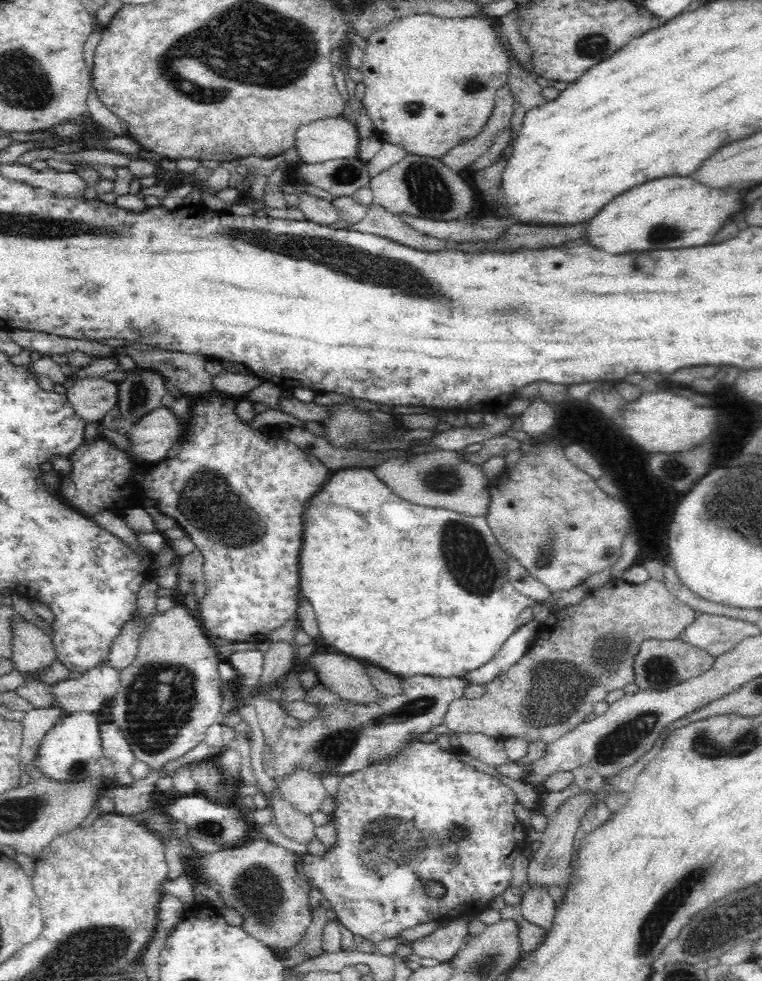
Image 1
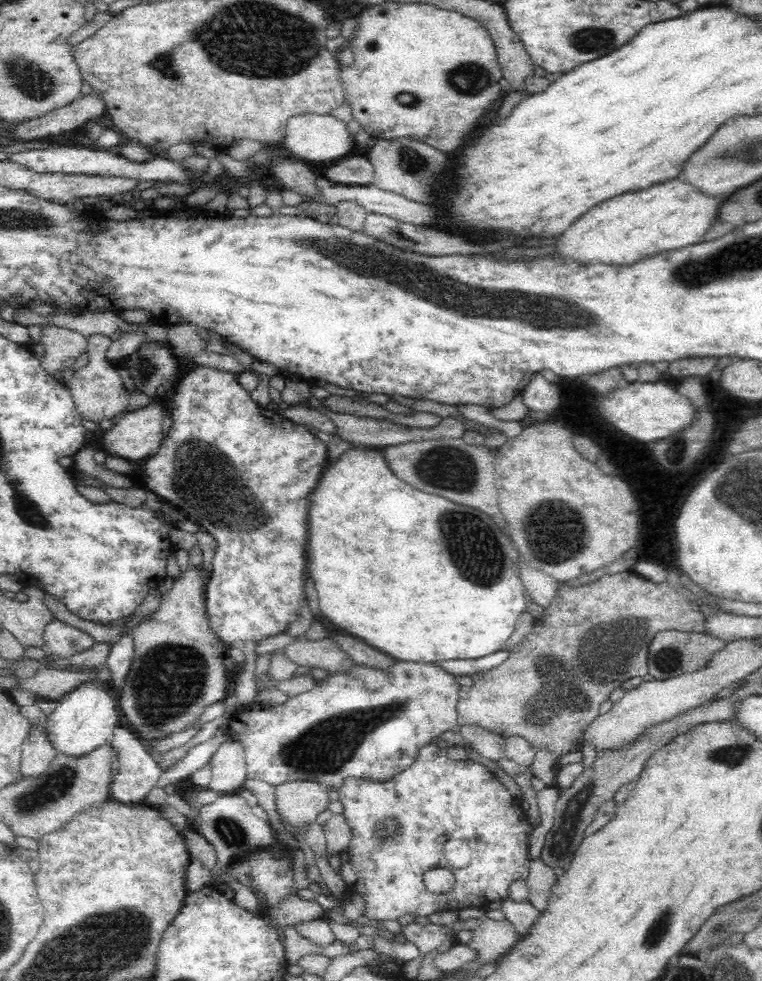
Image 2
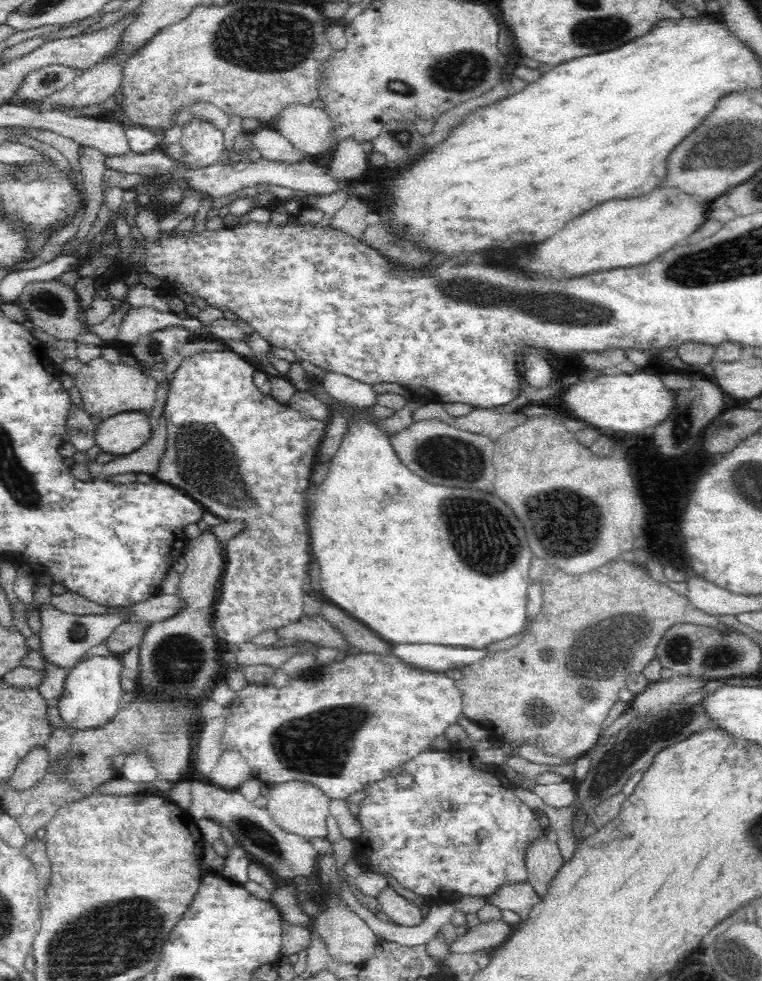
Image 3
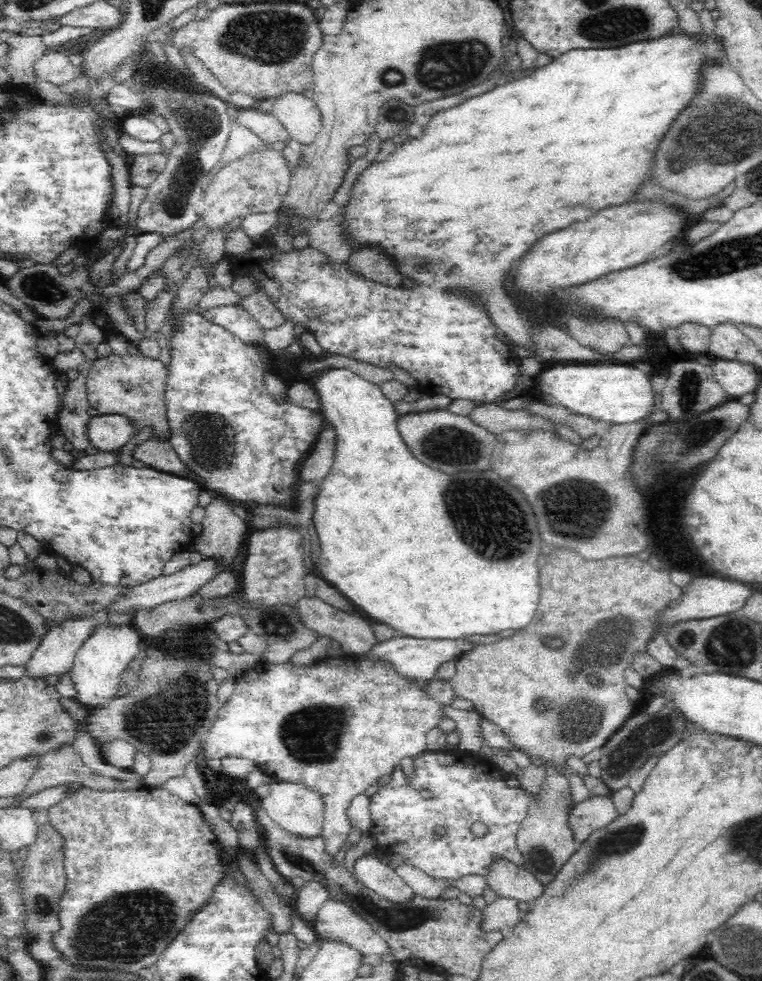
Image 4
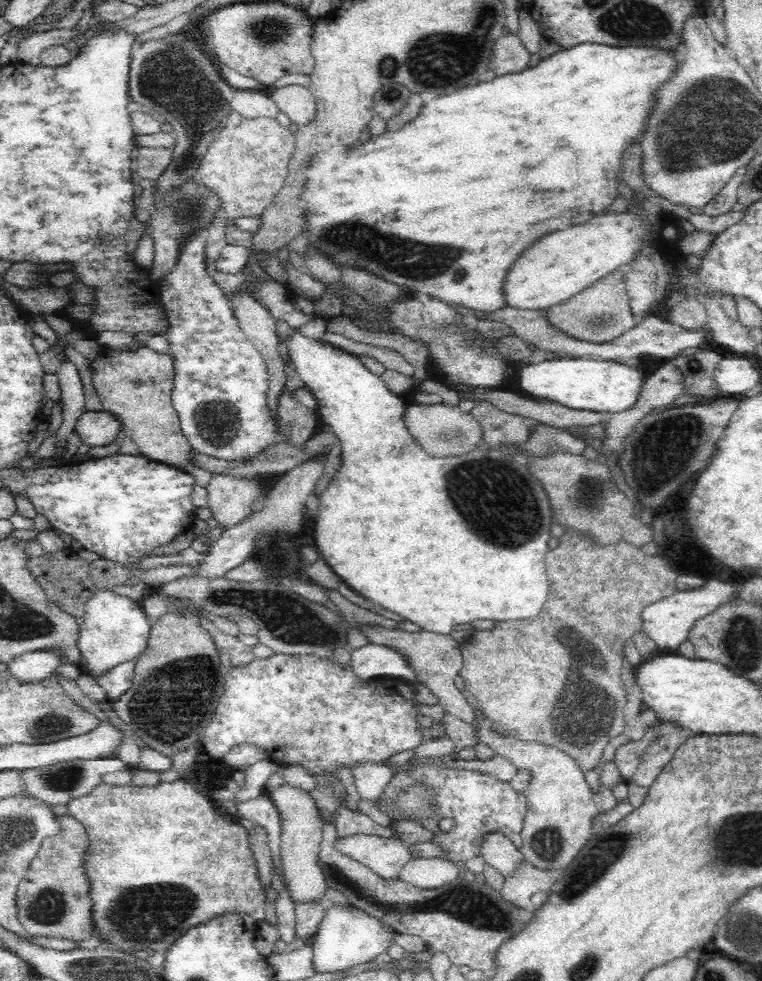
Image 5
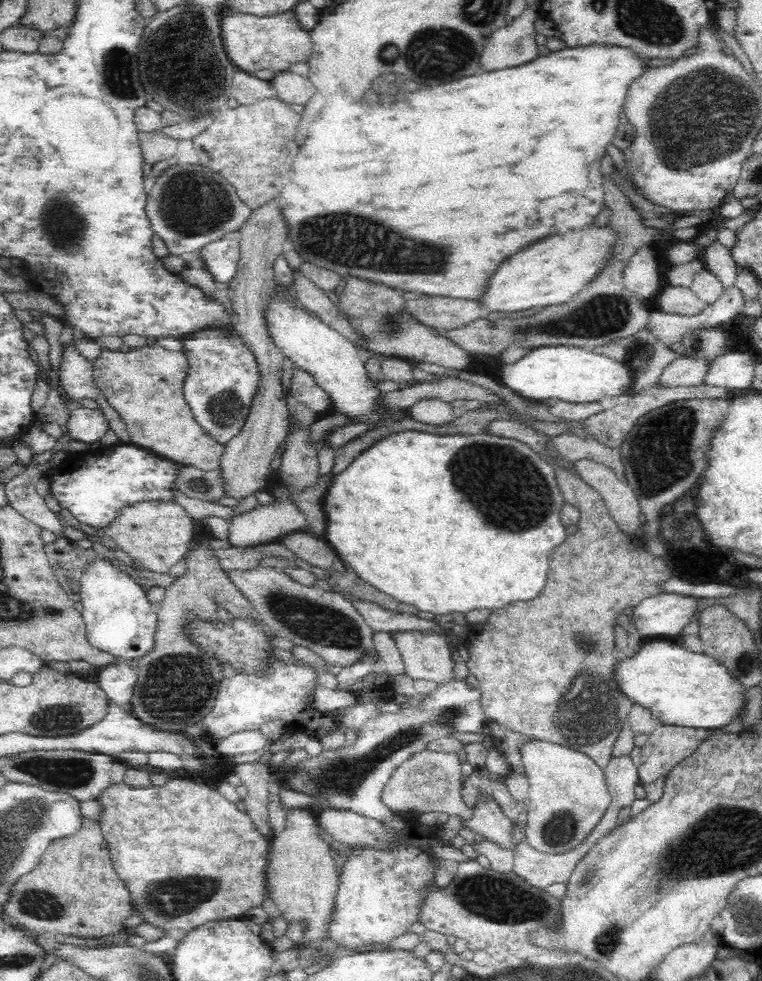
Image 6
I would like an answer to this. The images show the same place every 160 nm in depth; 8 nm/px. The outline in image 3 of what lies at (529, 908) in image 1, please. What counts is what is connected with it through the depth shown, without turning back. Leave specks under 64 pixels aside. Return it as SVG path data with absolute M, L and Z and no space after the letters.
M544 828L524 847L527 882L534 886L540 898L548 892L554 876L564 864L560 845L557 841L550 841L552 838L551 832Z

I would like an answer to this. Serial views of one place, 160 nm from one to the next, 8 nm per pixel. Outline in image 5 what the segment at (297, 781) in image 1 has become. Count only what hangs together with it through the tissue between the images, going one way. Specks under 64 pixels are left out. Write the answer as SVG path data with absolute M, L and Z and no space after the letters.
M283 783L277 789L268 792L268 796L281 822L280 862L284 884L295 904L324 903L324 896L328 892L327 872L319 866L320 844L322 842L323 822L318 807L309 791Z

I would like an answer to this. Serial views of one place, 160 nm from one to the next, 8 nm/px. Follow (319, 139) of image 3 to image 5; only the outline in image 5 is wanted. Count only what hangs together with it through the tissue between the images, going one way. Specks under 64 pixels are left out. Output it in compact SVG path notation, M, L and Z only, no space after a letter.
M290 84L287 86L270 88L269 93L278 104L278 109L292 122L293 127L306 126L312 122L316 112L312 91L302 85Z

